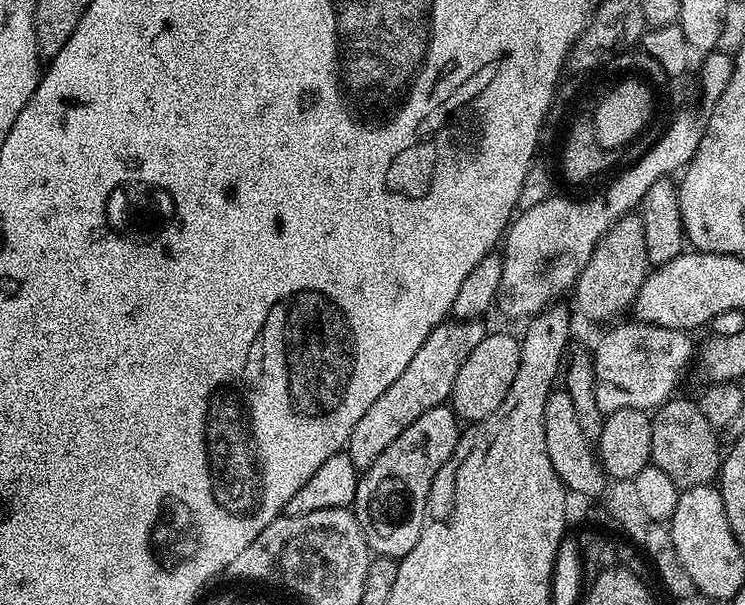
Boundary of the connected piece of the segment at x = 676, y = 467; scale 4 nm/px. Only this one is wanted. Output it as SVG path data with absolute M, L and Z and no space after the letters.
M667 400L651 413L652 429L650 430L651 463L667 474L674 486L681 490L712 484L720 475L722 463L722 447L716 441L717 429L706 420L697 401Z

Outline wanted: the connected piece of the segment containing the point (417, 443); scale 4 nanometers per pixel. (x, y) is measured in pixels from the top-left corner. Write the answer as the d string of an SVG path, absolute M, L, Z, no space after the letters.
M441 406L426 410L420 418L415 418L398 438L386 446L386 450L379 454L372 465L363 469L356 491L354 511L362 526L362 534L366 534L366 542L375 555L399 558L414 550L424 529L424 517L428 514L430 486L438 470L442 470L442 466L454 454L456 444L460 441L461 431L458 417L451 407Z

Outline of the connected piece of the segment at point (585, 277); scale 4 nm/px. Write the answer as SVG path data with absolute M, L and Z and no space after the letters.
M639 215L623 216L618 222L614 222L612 229L598 242L594 254L590 254L590 262L576 280L574 297L576 296L577 310L596 324L607 325L609 322L619 321L623 317L620 315L635 305L638 290L649 271L646 234L642 230Z

